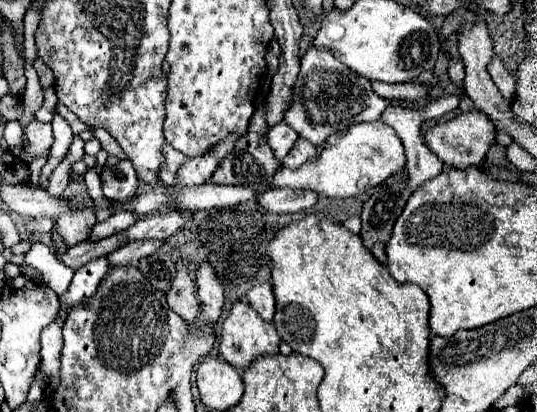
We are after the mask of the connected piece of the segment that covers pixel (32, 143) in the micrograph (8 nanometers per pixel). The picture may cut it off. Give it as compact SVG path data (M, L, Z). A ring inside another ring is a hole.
M33 118L25 126L25 138L27 138L27 146L19 154L19 160L25 160L25 164L31 164L35 158L47 156L53 144L53 130L49 124L43 124L37 118Z

